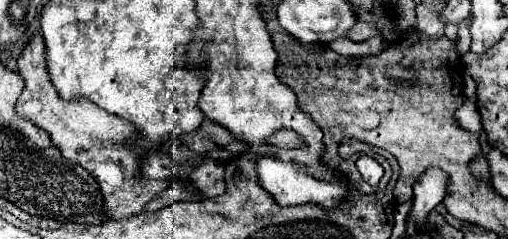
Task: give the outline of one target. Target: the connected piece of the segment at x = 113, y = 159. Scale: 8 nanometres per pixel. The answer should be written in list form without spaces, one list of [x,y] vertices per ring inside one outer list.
[[[40,35],[32,37],[30,45],[20,55],[18,65],[20,65],[20,75],[26,81],[26,87],[16,103],[16,113],[20,117],[28,117],[28,121],[44,129],[66,159],[76,161],[96,177],[104,197],[104,209],[102,209],[104,217],[114,221],[134,217],[144,209],[144,205],[154,195],[158,195],[162,189],[168,187],[166,181],[140,179],[140,159],[128,149],[122,149],[116,145],[120,141],[136,139],[136,127],[132,123],[102,111],[100,107],[96,107],[86,99],[64,101],[56,93],[56,87],[52,85],[52,79],[46,67],[46,47]]]

